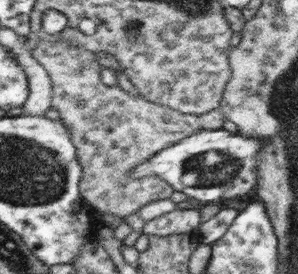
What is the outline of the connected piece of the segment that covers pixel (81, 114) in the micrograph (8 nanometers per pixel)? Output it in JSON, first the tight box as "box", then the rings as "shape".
{"box":[34,32,205,221],"shape":[[[65,32],[41,33],[34,56],[49,70],[55,84],[55,109],[73,129],[73,142],[83,164],[82,192],[100,214],[110,213],[126,221],[127,215],[145,205],[169,199],[175,187],[157,175],[131,177],[133,169],[147,163],[159,152],[205,130],[202,116],[189,115],[147,99],[131,95],[120,86],[105,84],[99,54],[77,48],[63,38]]]}

